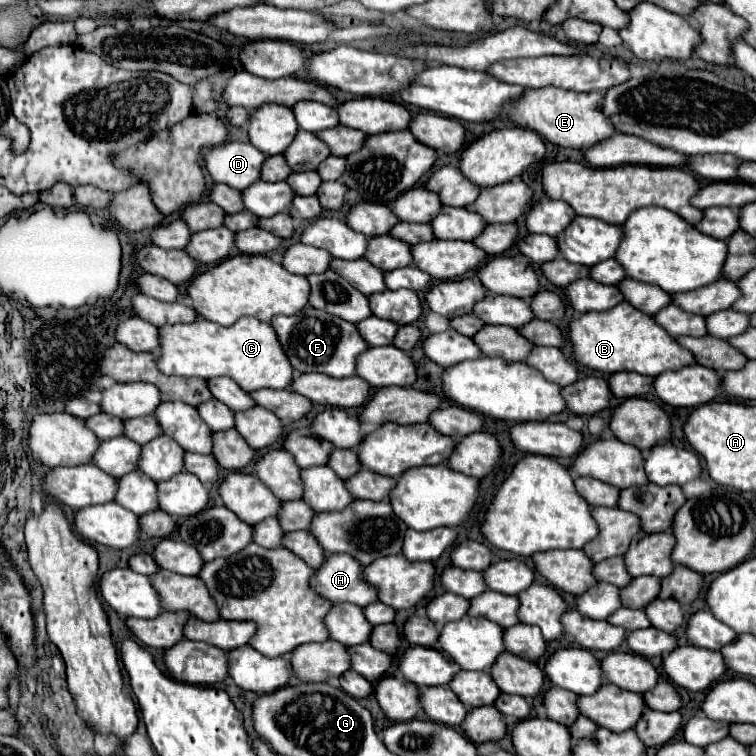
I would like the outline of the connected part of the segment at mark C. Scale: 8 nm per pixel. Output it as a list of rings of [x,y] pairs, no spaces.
[[[243,316],[237,320],[237,324],[223,328],[219,324],[213,324],[209,320],[195,320],[193,324],[173,324],[173,326],[161,326],[159,328],[159,350],[157,350],[157,368],[165,376],[197,376],[197,378],[217,378],[217,376],[227,376],[233,378],[245,392],[261,390],[261,388],[289,388],[293,380],[293,368],[289,366],[289,360],[285,352],[281,350],[281,344],[277,340],[277,334],[267,322],[261,322],[257,318]]]

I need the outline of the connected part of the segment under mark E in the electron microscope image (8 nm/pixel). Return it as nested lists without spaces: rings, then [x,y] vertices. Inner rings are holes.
[[[553,86],[539,88],[539,90],[529,88],[529,92],[525,92],[525,100],[521,100],[521,104],[517,104],[513,112],[509,112],[509,118],[521,128],[535,130],[551,144],[565,146],[565,148],[589,148],[595,142],[601,142],[615,132],[611,122],[603,116],[601,104],[603,104],[601,92],[579,94]]]

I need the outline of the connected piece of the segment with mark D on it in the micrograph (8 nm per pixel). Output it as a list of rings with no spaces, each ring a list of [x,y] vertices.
[[[225,142],[203,156],[205,170],[211,178],[235,190],[245,190],[249,184],[259,180],[263,160],[265,156],[257,148],[243,142]]]

